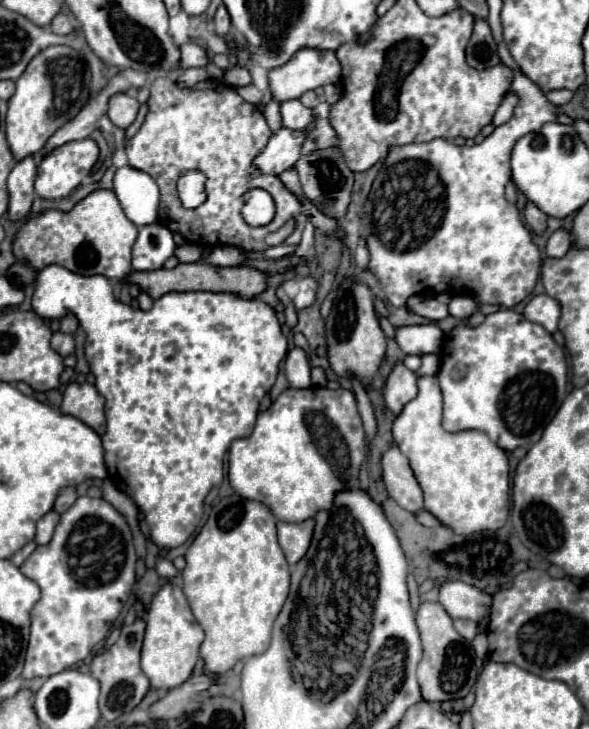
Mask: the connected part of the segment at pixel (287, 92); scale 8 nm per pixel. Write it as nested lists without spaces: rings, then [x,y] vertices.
[[[299,50],[283,66],[269,70],[269,84],[273,98],[283,102],[299,98],[307,90],[315,90],[325,84],[337,84],[341,78],[341,66],[335,52]]]

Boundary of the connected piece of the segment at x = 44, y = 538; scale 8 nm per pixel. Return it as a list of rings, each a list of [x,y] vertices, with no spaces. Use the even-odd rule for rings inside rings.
[[[51,510],[51,512],[47,512],[43,518],[39,518],[39,522],[37,522],[37,534],[35,534],[35,542],[37,542],[37,544],[47,544],[47,542],[51,540],[53,530],[55,530],[59,518],[61,518],[61,516],[59,516],[55,510]]]

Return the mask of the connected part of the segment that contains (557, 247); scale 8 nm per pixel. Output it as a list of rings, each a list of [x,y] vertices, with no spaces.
[[[557,230],[557,232],[551,234],[545,252],[547,252],[549,258],[563,258],[569,248],[571,248],[571,236],[569,236],[569,232],[567,230]]]

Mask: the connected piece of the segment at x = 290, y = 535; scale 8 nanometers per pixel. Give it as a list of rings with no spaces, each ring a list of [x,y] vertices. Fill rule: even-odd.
[[[305,520],[301,524],[279,522],[277,532],[279,532],[279,544],[285,552],[289,566],[295,566],[307,554],[311,546],[313,532],[315,532],[315,520]]]

